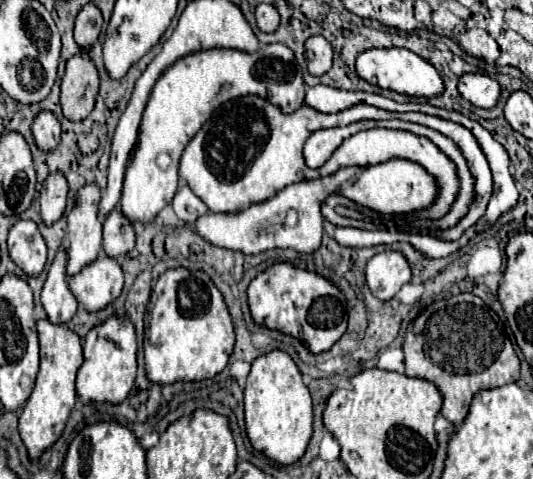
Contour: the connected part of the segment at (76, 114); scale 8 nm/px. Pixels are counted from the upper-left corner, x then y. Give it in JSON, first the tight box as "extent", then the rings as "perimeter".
{"extent":[62,55,98,121],"perimeter":[[[74,55],[66,63],[66,73],[62,77],[62,113],[66,119],[80,121],[90,115],[98,95],[98,69],[94,61],[86,55]]]}

